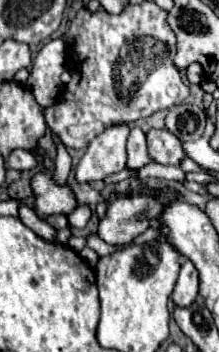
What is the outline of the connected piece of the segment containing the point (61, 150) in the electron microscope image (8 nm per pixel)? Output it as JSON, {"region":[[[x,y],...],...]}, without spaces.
{"region":[[[52,131],[52,141],[56,145],[56,175],[54,175],[54,179],[58,183],[62,183],[68,179],[68,173],[72,169],[72,157],[68,155],[66,145],[60,141],[60,137],[54,131]]]}

